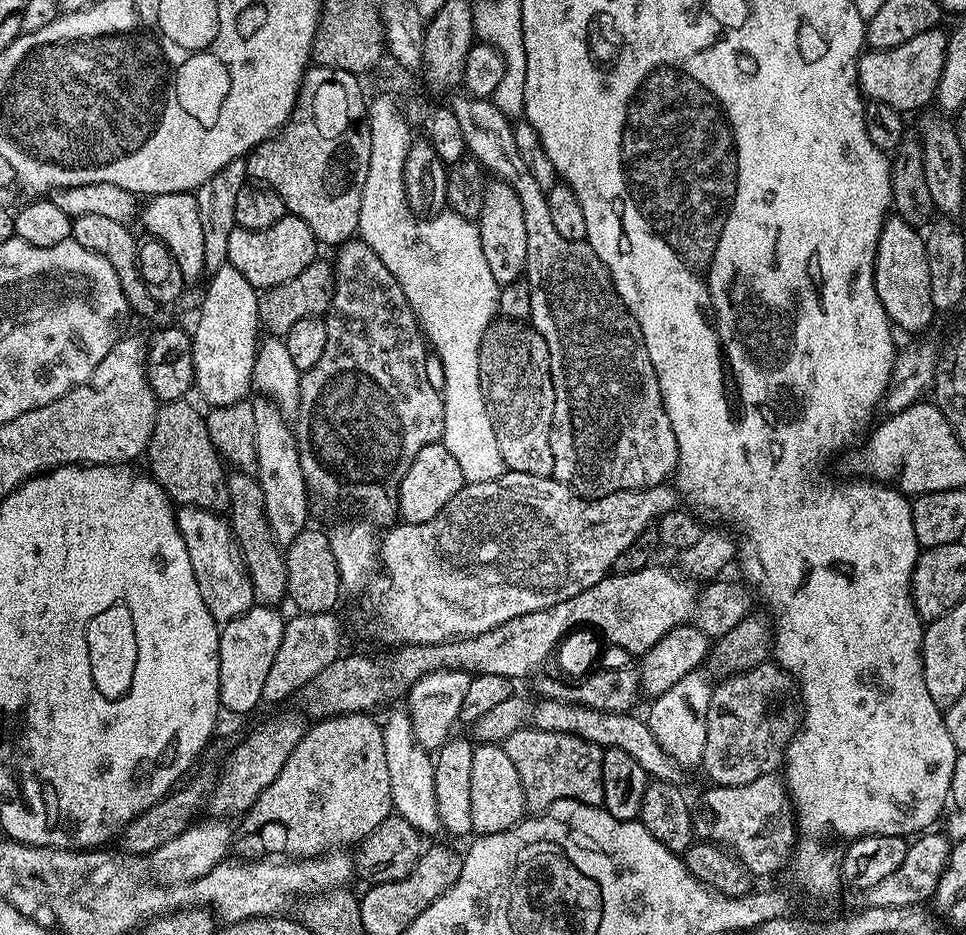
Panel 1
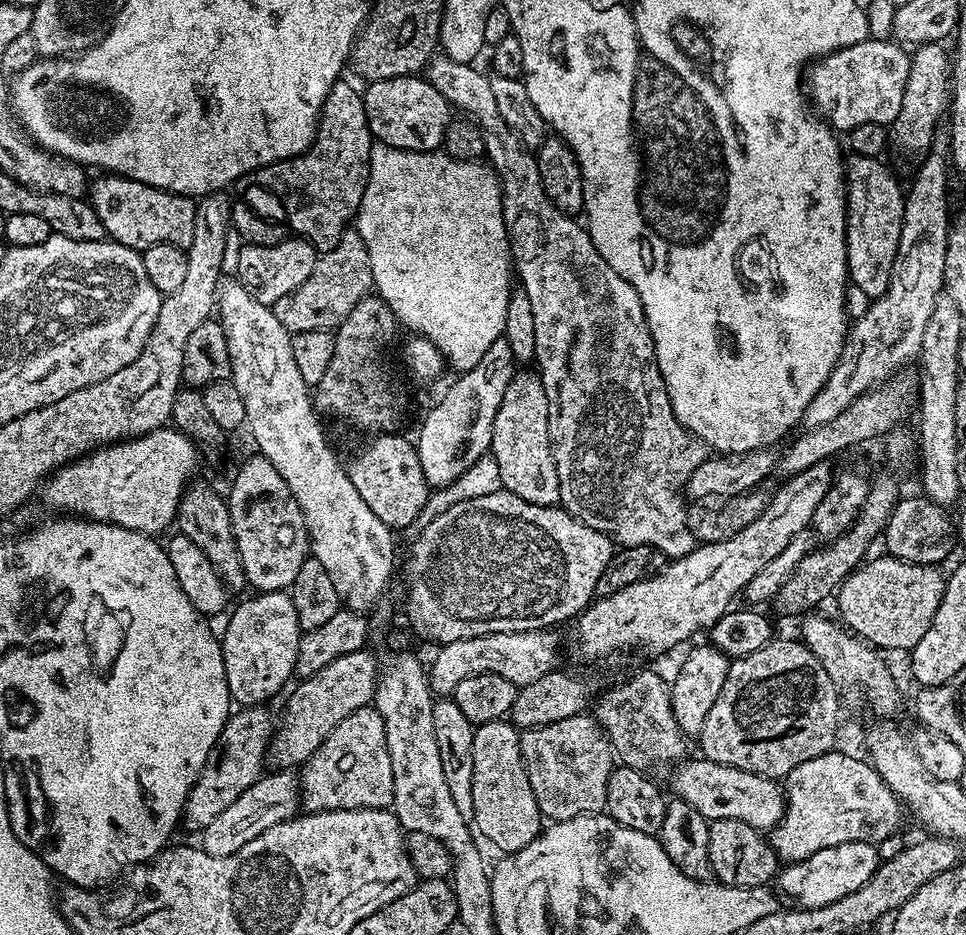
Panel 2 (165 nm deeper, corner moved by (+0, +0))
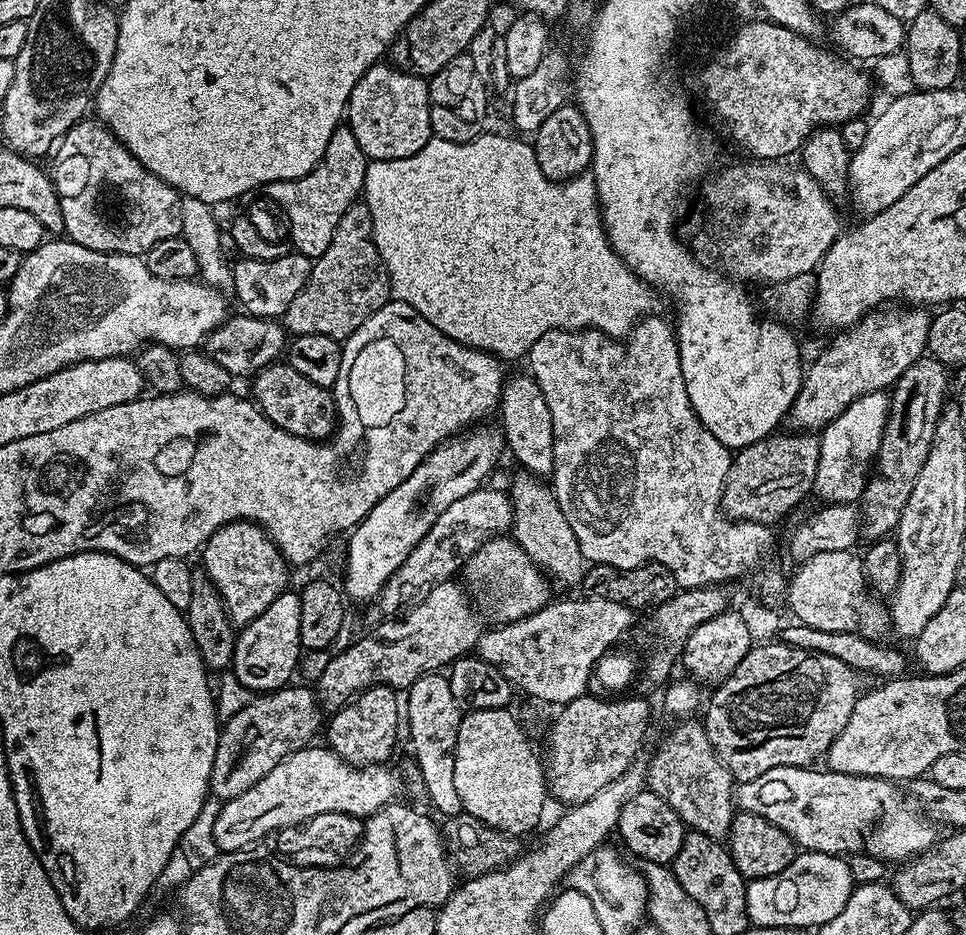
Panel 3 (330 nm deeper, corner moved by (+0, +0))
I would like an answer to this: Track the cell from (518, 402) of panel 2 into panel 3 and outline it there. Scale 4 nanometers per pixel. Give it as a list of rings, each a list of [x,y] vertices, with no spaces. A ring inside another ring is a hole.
[[[524,470],[519,474],[521,476],[517,475],[513,479],[510,489],[514,521],[510,529],[511,535],[557,585],[579,585],[584,579],[586,561],[574,530],[570,530],[570,522],[566,522],[562,506],[558,506],[555,491],[541,477],[534,476],[531,472]]]

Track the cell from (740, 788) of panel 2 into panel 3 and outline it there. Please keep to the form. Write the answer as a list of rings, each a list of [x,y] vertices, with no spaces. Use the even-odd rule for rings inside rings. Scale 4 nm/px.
[[[778,766],[774,770],[766,770],[766,774],[758,774],[758,778],[753,780],[745,780],[735,789],[734,799],[743,811],[750,814],[758,814],[762,818],[766,818],[768,822],[774,822],[776,826],[782,830],[786,830],[786,834],[790,834],[790,838],[804,850],[809,852],[829,852],[831,856],[839,856],[841,854],[855,854],[857,852],[865,852],[866,854],[874,854],[878,858],[882,858],[885,862],[903,862],[912,859],[914,856],[920,855],[927,848],[931,848],[938,839],[937,821],[933,820],[927,812],[924,811],[921,801],[915,795],[903,792],[899,783],[891,780],[881,780],[878,776],[851,776],[850,774],[842,774],[841,772],[833,772],[831,770],[823,770],[824,772],[815,772],[817,769],[812,766],[803,768],[795,768],[794,766]]]

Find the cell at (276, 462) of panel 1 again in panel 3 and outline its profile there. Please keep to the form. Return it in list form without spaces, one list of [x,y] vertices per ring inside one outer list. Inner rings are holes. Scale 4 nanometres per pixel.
[[[236,520],[233,524],[222,526],[208,539],[207,544],[202,549],[204,556],[203,571],[214,582],[220,597],[224,599],[224,605],[228,611],[228,616],[232,619],[233,625],[243,626],[254,622],[274,598],[278,598],[289,587],[288,571],[290,565],[280,552],[280,547],[272,541],[271,536],[264,531],[259,524],[252,523],[251,520]]]

